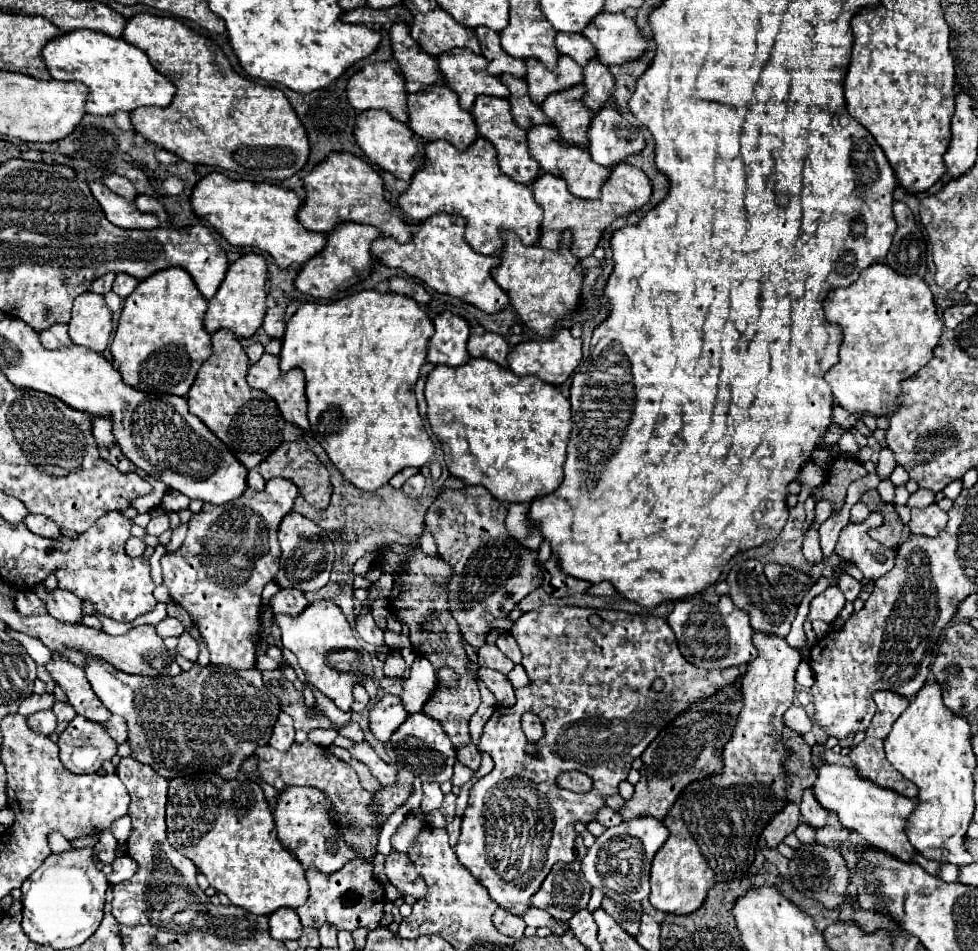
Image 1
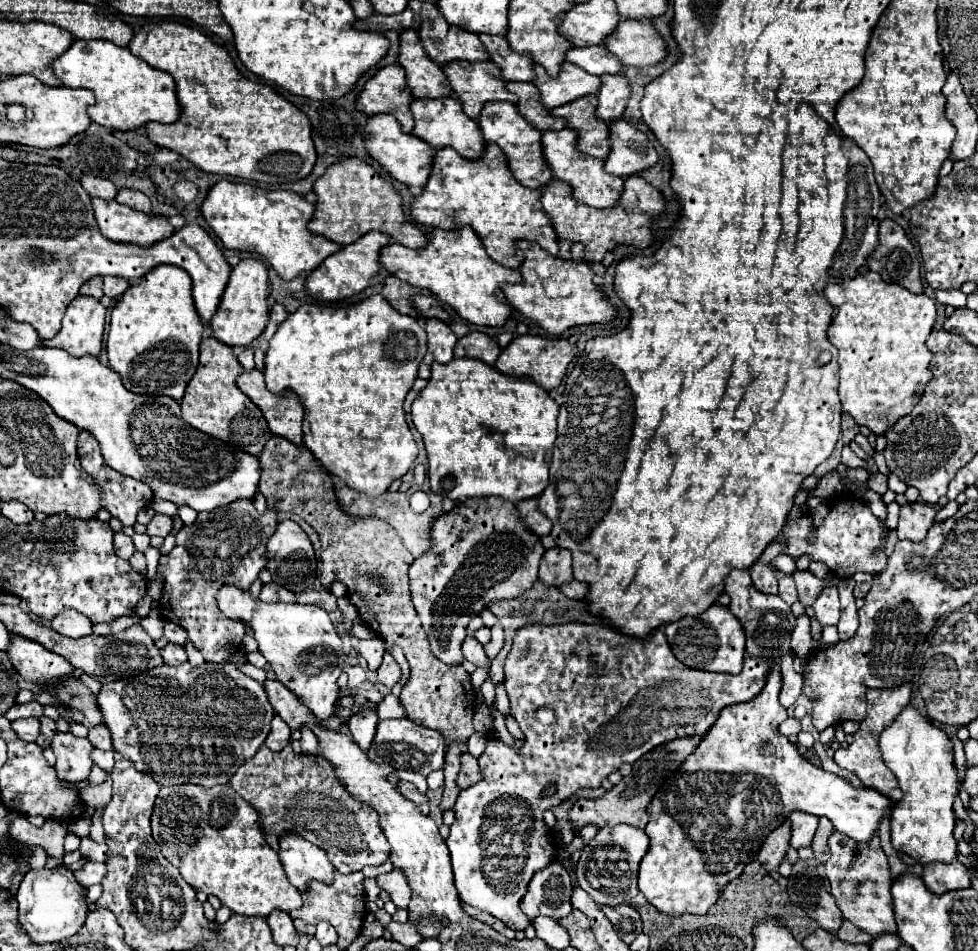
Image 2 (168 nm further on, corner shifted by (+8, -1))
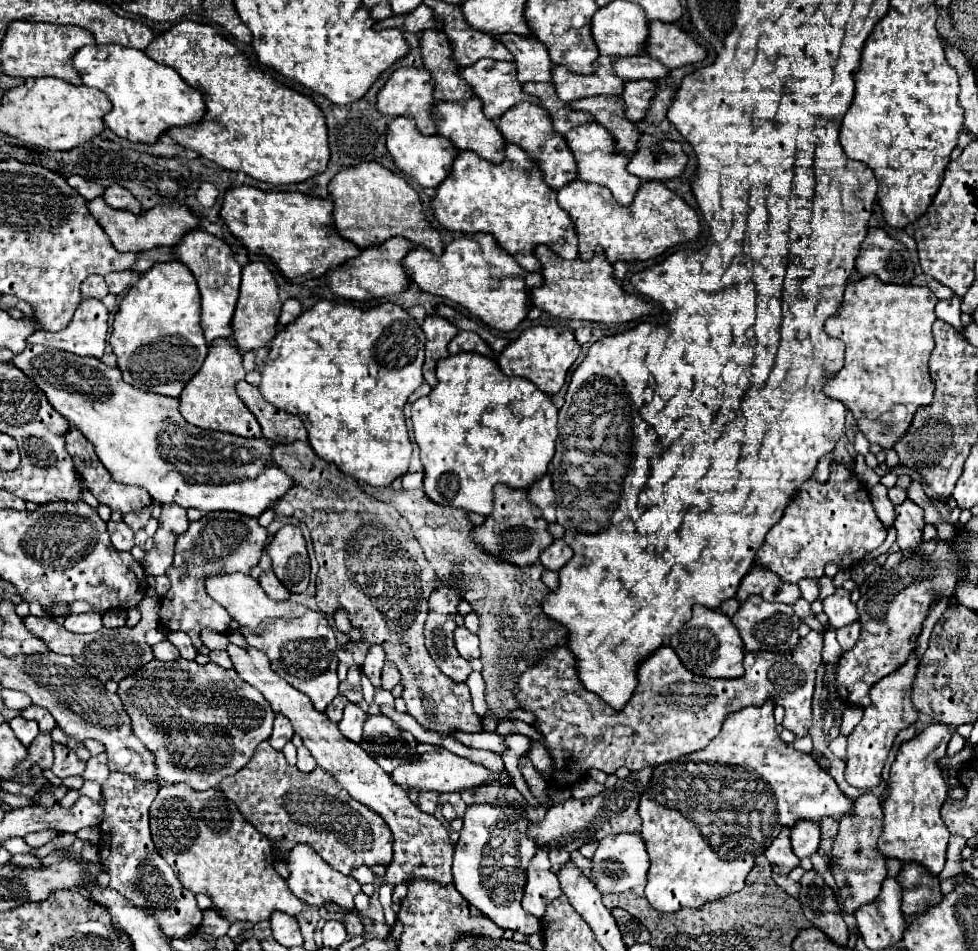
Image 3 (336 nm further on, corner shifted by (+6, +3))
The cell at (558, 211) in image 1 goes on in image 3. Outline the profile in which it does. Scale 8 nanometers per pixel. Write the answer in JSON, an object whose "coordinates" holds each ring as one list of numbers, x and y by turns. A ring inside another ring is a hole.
{"coordinates":[[573,181,557,191,559,205,571,215,577,237,579,237,579,257,593,259,595,247,601,245,605,249,607,261,647,261,663,255,667,249,693,243,701,237,701,225,697,213,665,183,645,181,635,195,629,207,621,207,613,201,613,195,607,187,595,183]]}

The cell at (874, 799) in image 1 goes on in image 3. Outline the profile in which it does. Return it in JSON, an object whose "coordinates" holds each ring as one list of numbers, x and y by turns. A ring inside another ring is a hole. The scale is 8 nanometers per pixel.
{"coordinates":[[767,701,767,705,761,705,759,709,755,707,747,707,741,709,739,713,731,713,731,717,727,717,727,721,723,723,721,733,701,751,695,751,691,755,685,755,677,761,667,761,663,765,657,765,653,769,651,781,647,785,647,789,643,791,641,799,639,799,639,817,641,817,641,837,647,845,647,853,651,857,651,867,649,867,649,881,645,887,645,897,647,901,661,913,675,913,683,907,703,907,707,901,715,901,715,899,723,899,731,893,737,893,743,889,745,885,745,877,749,875,749,871,755,867,755,857,765,853,765,849,771,845,771,841,777,837,777,833,783,827,793,827,799,819,805,821,821,821,823,817,833,817,833,819,841,819,843,815,847,815,847,811,851,811,853,799,847,799,841,789,837,787,837,783,833,781,833,777,823,771,811,755,807,753,799,753,793,747,785,745,779,739,779,733,775,731,775,719,773,719,773,705]]}

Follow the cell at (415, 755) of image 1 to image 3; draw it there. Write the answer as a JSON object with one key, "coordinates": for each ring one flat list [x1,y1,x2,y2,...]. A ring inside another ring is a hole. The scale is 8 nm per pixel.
{"coordinates":[[367,715,363,725,363,739,359,743,365,753,369,753,377,765,391,773,403,761,415,761,417,741,411,733,399,729,385,715]]}

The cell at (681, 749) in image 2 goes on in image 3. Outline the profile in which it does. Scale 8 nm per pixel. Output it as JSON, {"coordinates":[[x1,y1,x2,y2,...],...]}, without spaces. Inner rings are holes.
{"coordinates":[[643,769,633,773,633,779,619,779,617,787,605,789,595,797,569,799,557,803,547,811,547,815,541,821,531,823,527,827,527,837,535,841,537,849,545,849,547,845,549,849,565,849,567,853,571,853,589,841,601,841,603,837,613,833,637,833,641,827,637,805,643,787,647,787,647,781,651,779,651,773,653,769]]}

